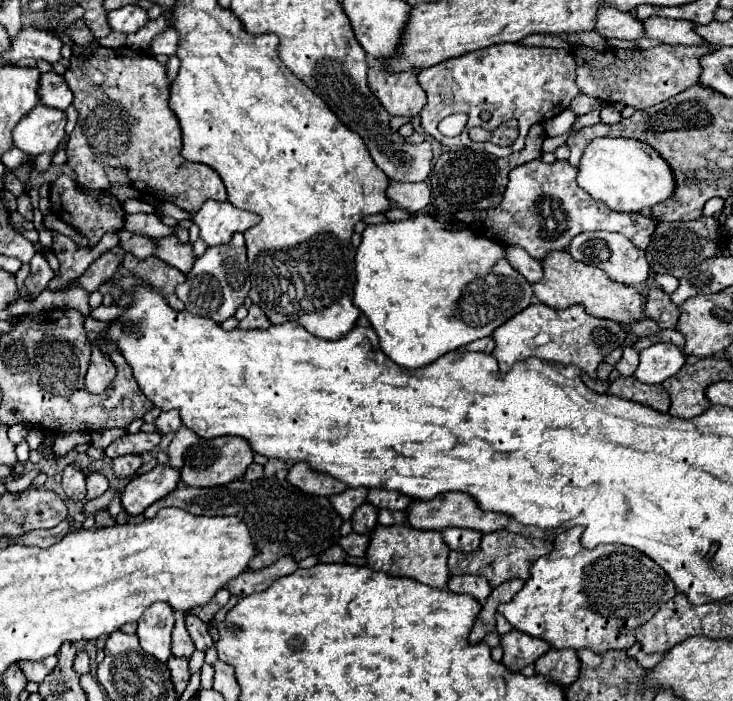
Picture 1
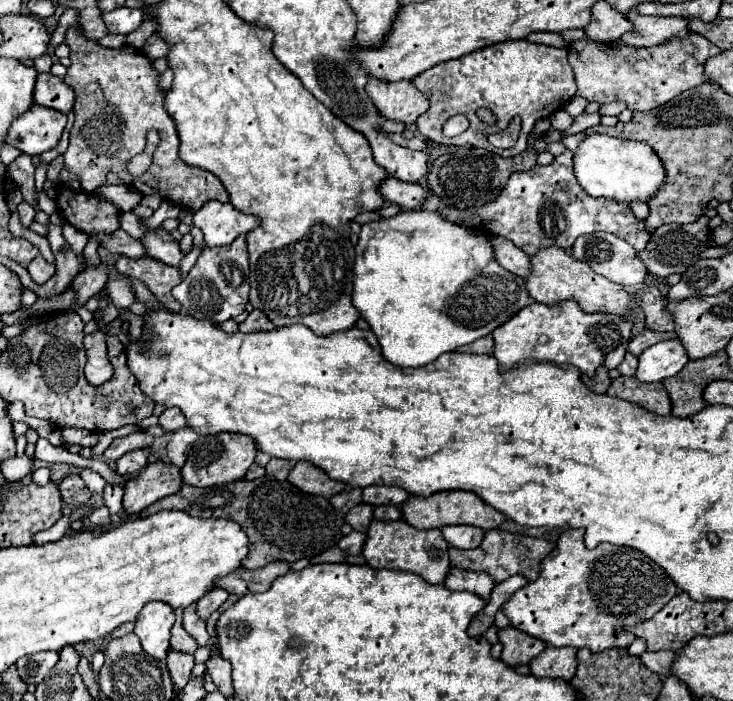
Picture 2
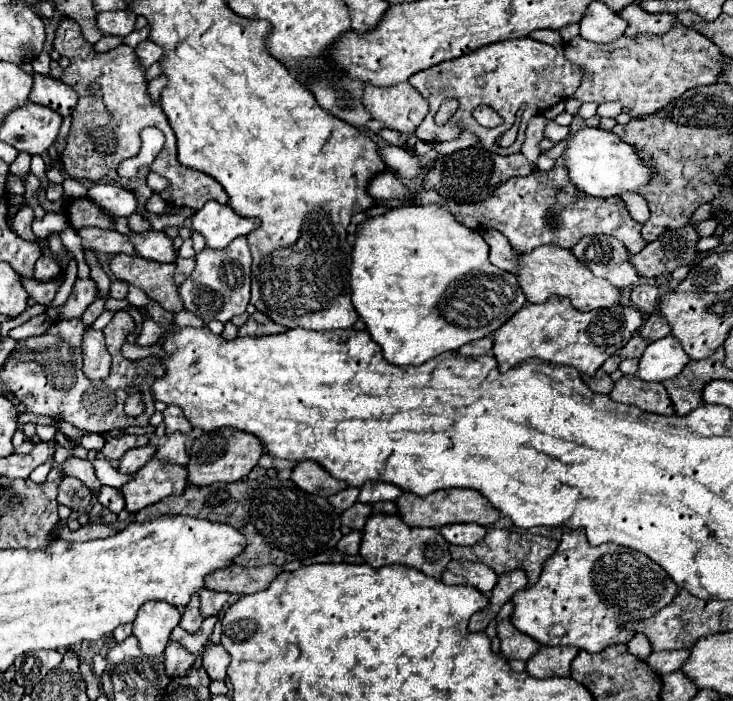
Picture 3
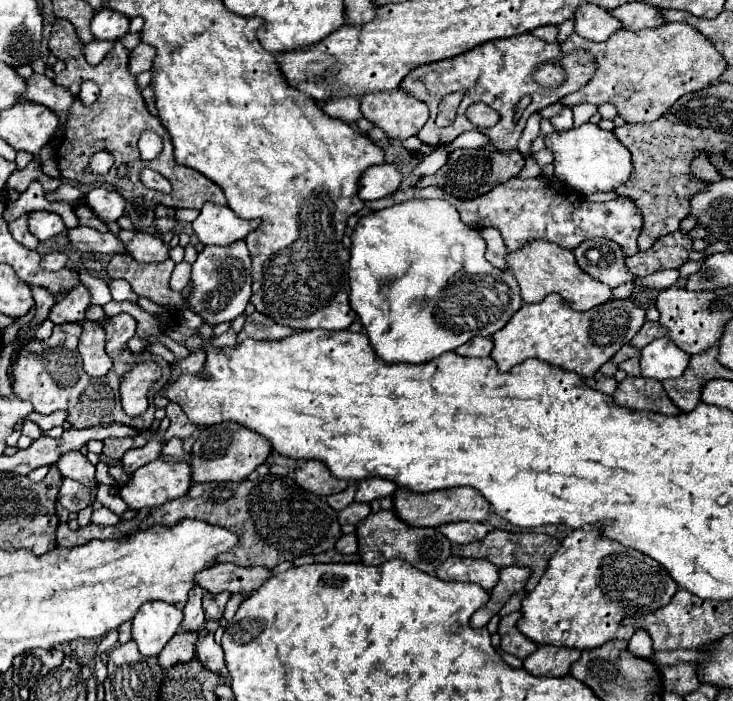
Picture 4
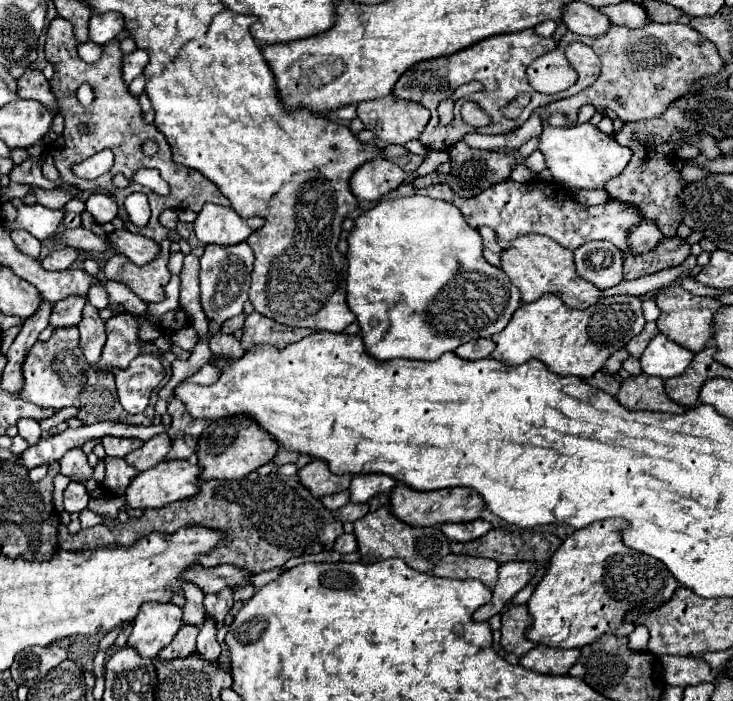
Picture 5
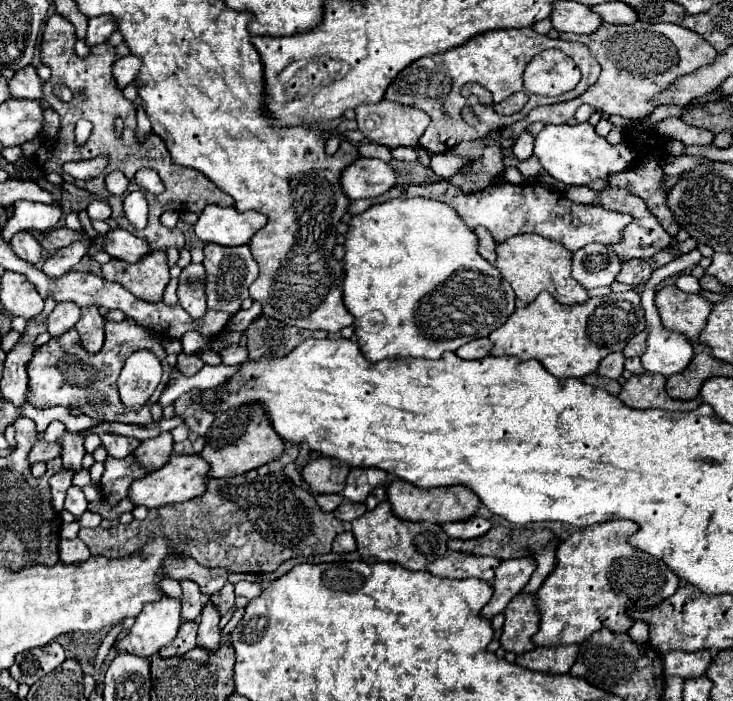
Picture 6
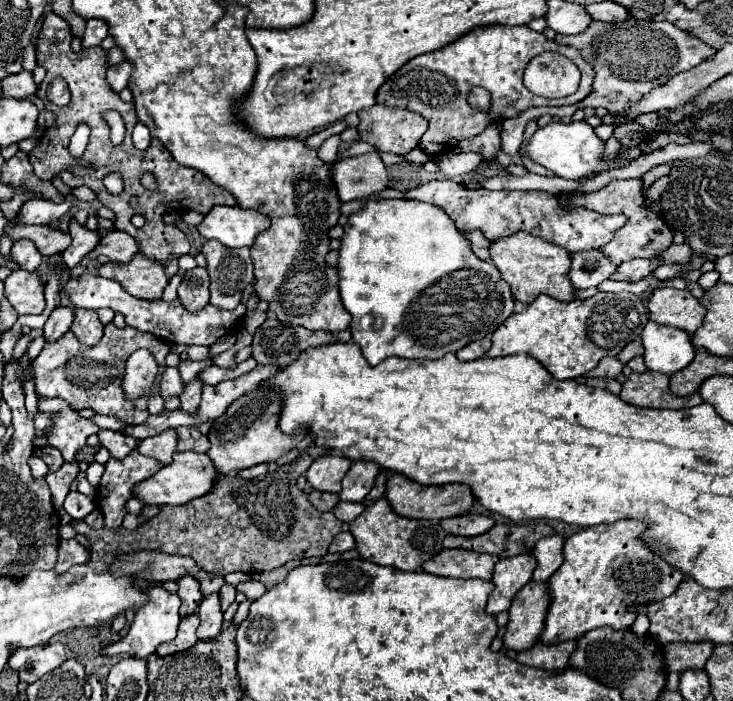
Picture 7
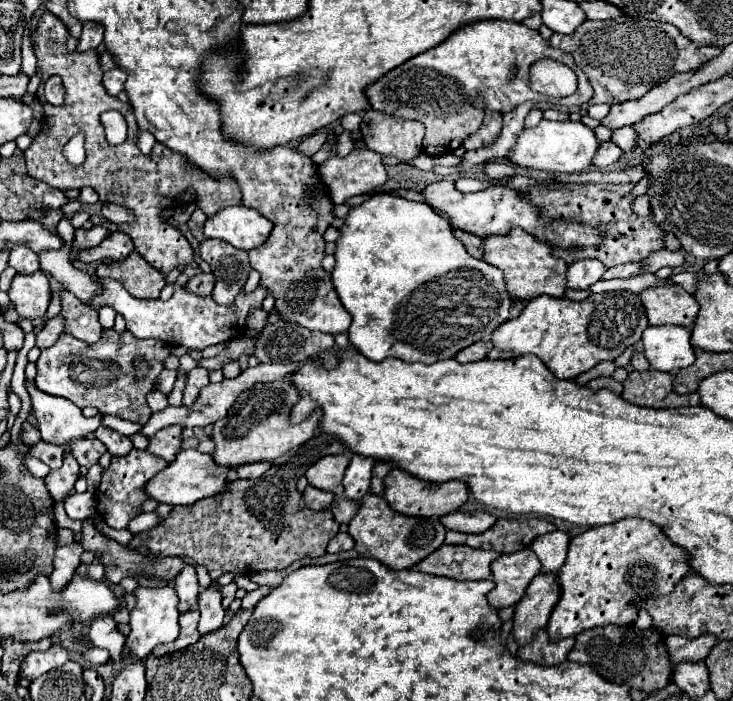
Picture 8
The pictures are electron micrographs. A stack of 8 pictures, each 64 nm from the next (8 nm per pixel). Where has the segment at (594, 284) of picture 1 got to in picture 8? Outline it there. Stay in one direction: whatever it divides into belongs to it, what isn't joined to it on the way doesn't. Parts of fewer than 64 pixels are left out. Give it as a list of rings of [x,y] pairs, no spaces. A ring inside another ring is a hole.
[[[512,230],[506,236],[490,236],[484,238],[484,260],[504,272],[506,288],[512,298],[532,300],[540,294],[548,294],[552,298],[562,298],[566,292],[566,260],[560,260],[554,254],[554,248],[546,242],[540,242],[532,234],[524,230]]]

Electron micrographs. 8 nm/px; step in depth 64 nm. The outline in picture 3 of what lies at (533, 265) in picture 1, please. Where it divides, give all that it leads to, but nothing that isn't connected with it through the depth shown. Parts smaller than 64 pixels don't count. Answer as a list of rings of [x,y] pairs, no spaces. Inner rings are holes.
[[[486,230],[484,232],[484,240],[490,246],[490,262],[496,264],[498,268],[516,274],[518,272],[518,264],[520,264],[520,254],[508,244],[508,238],[504,238],[500,232],[496,230]]]

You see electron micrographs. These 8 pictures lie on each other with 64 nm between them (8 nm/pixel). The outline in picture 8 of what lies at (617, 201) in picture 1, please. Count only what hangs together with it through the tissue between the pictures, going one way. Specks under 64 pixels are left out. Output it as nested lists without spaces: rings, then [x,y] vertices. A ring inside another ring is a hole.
[[[542,120],[534,130],[524,130],[520,132],[520,138],[508,158],[518,164],[518,166],[528,166],[534,170],[544,170],[544,172],[566,172],[566,174],[576,174],[584,172],[592,166],[592,158],[598,150],[600,142],[596,140],[594,132],[582,124],[582,122],[548,122]]]

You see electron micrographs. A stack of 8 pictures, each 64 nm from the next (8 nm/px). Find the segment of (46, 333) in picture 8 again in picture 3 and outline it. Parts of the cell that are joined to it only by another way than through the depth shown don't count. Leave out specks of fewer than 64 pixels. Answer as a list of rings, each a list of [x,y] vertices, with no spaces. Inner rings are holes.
[[[78,278],[74,282],[74,290],[70,294],[70,298],[66,300],[64,306],[60,308],[48,308],[48,316],[52,320],[60,320],[60,318],[80,318],[82,312],[94,302],[98,294],[98,288],[96,288],[96,280],[94,278]]]

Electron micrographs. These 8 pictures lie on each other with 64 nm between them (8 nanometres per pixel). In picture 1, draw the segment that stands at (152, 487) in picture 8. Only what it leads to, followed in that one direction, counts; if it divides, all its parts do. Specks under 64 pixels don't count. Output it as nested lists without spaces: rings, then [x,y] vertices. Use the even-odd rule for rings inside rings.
[[[156,466],[146,474],[132,478],[122,492],[122,506],[126,514],[142,514],[150,504],[170,494],[180,480],[180,472],[170,466]]]

